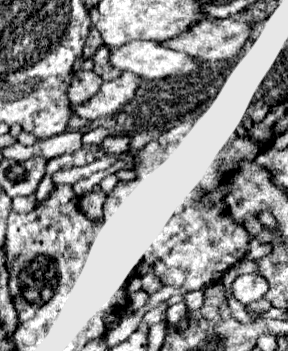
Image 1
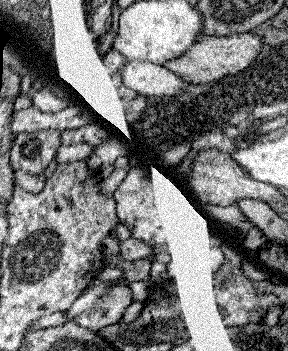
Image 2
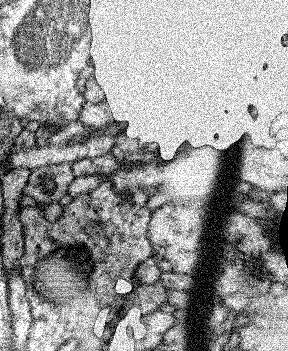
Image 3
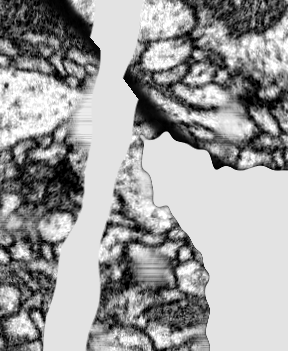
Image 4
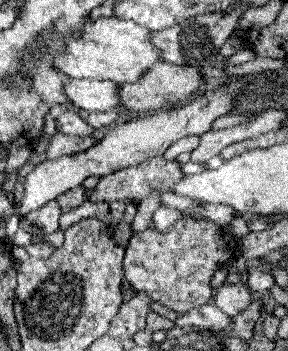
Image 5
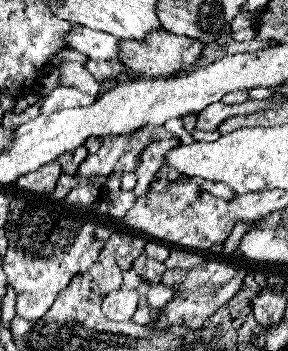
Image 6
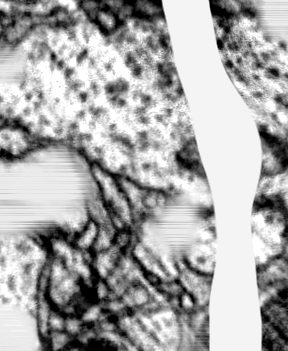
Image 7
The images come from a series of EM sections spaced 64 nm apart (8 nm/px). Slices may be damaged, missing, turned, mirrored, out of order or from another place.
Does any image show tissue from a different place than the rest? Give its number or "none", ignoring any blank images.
7

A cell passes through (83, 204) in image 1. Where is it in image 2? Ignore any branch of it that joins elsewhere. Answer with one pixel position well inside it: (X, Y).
(109, 186)

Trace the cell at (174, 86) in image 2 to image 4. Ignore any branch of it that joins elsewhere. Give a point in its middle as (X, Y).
(161, 56)

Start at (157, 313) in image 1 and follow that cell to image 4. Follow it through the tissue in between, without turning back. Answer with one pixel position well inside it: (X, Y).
(170, 249)

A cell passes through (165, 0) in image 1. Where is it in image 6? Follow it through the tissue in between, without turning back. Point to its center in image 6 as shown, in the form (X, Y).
(121, 2)

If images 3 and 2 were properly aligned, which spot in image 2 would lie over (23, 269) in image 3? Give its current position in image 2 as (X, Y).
(2, 246)

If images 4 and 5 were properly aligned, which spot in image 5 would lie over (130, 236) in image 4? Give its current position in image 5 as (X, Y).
(200, 317)

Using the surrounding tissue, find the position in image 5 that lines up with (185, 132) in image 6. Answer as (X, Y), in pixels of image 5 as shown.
(179, 162)

